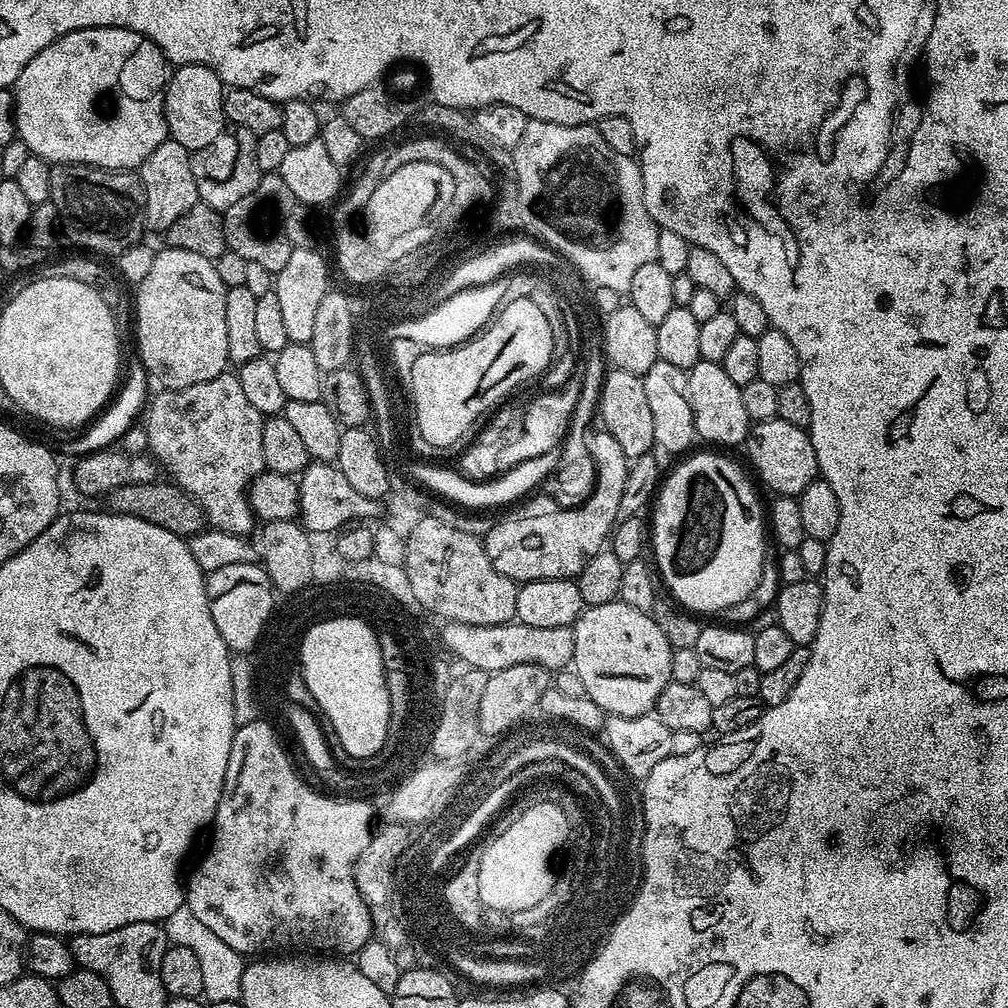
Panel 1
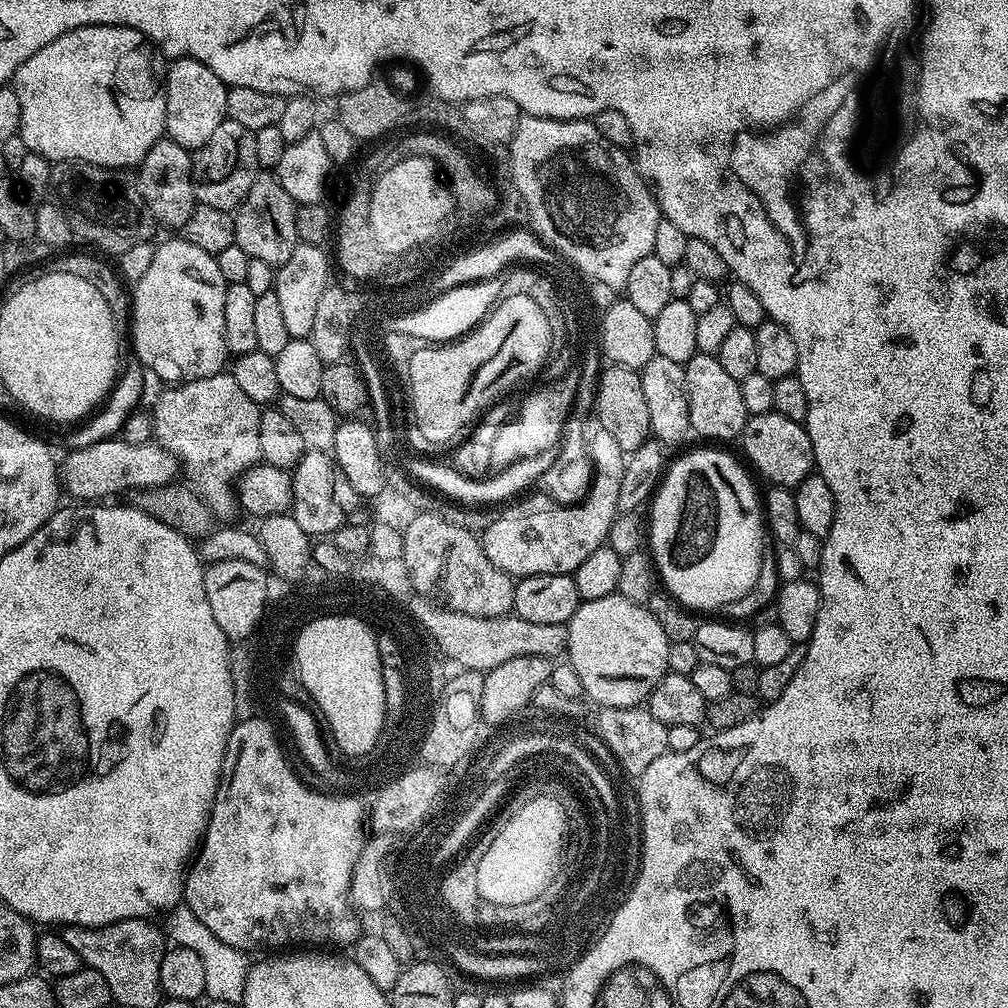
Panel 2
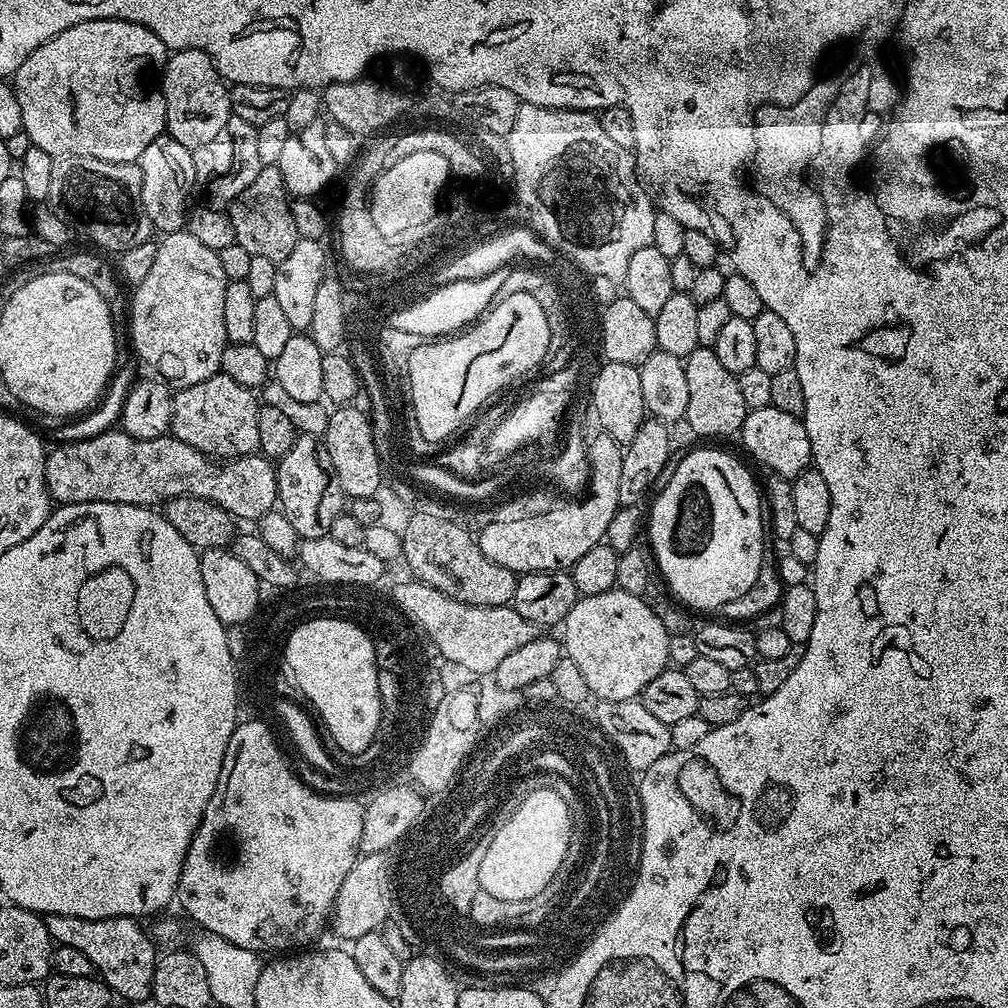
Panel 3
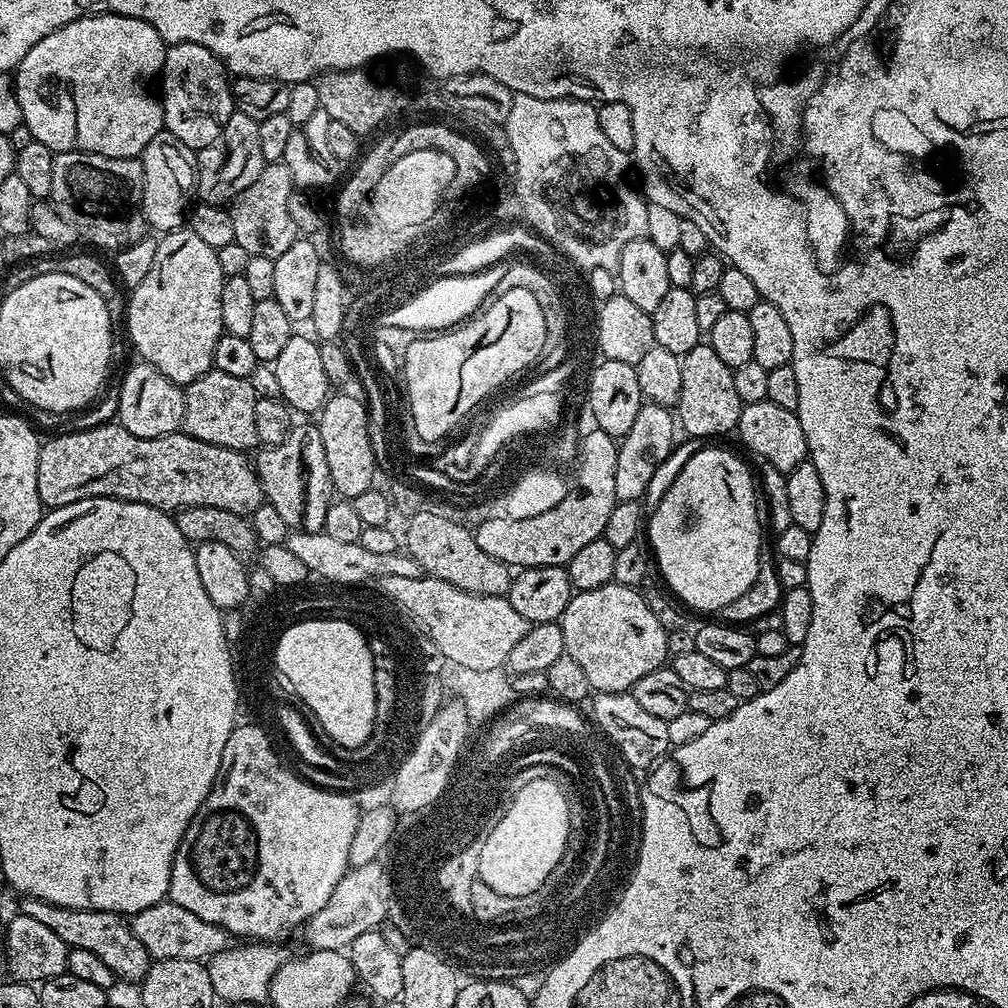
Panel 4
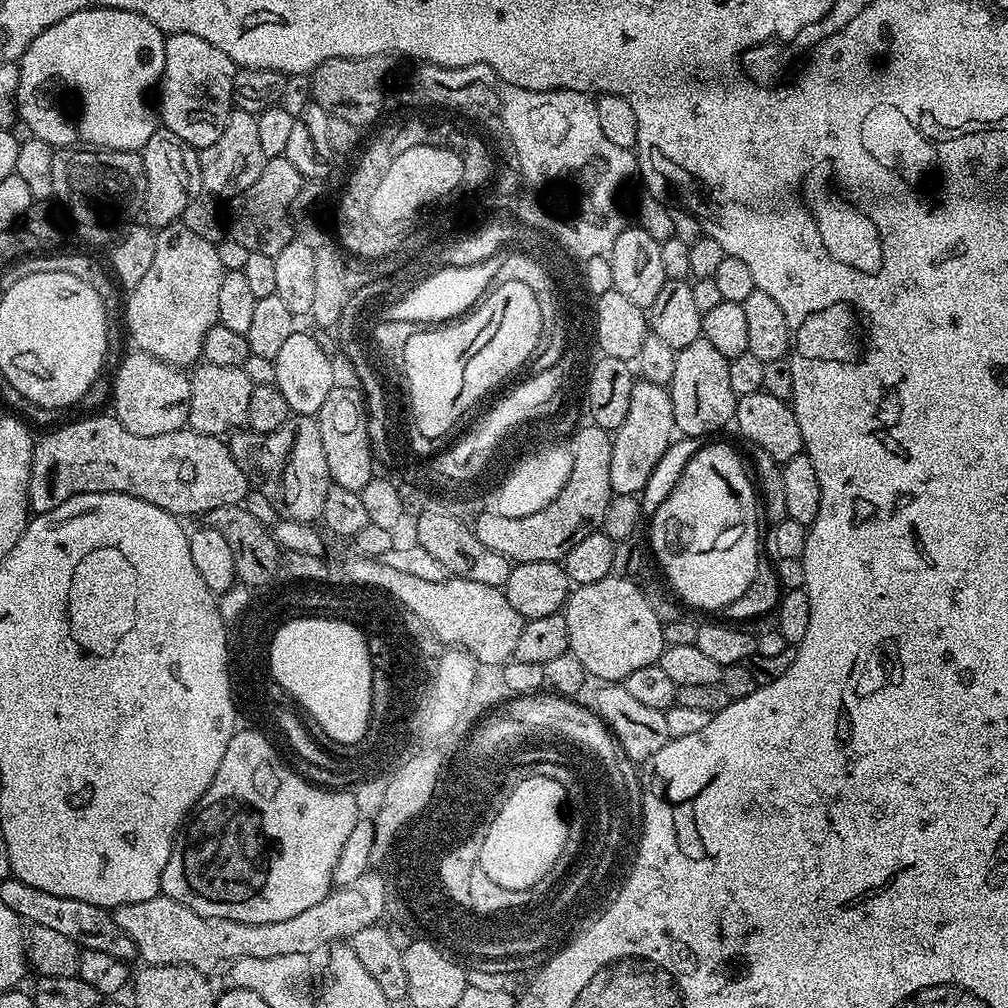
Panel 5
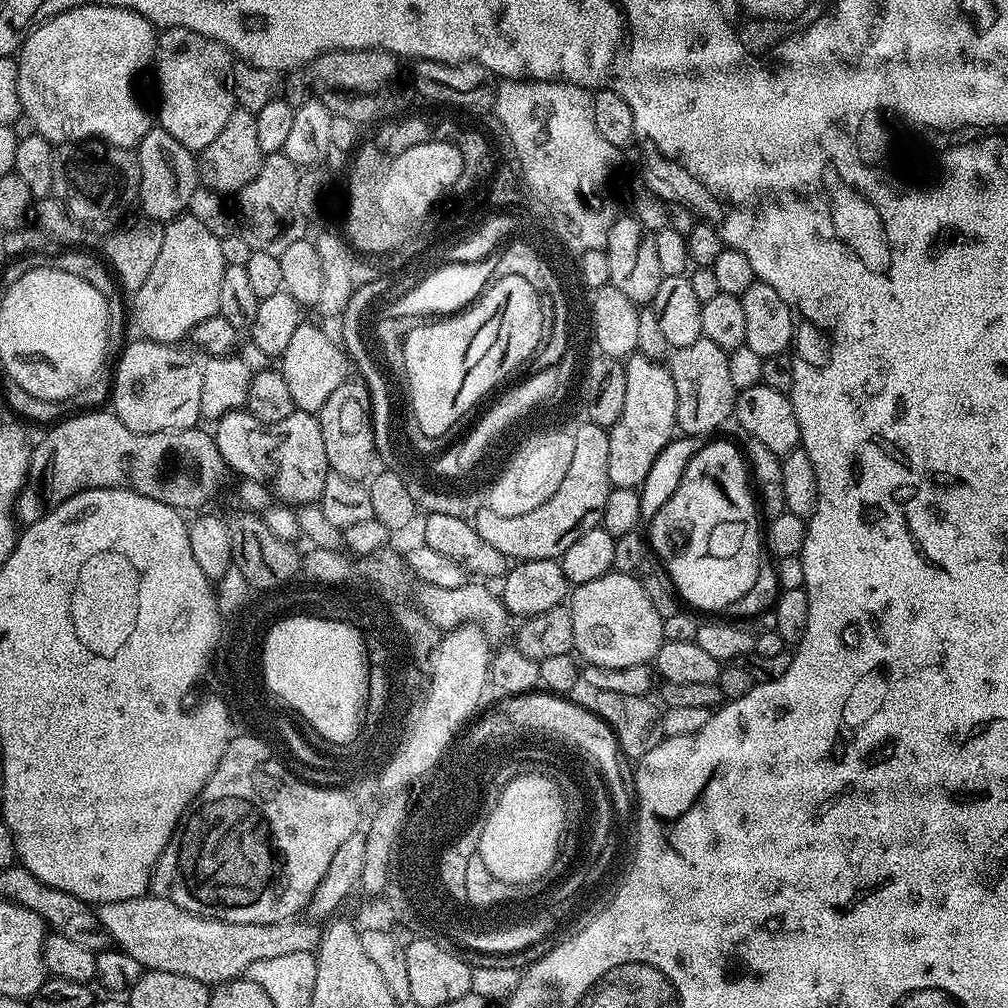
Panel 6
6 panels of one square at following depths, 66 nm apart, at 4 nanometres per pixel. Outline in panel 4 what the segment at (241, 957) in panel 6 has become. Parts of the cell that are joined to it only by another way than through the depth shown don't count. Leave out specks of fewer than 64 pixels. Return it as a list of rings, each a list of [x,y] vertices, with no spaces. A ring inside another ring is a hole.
[[[358,866],[349,867],[348,872],[334,886],[334,894],[330,894],[330,902],[314,914],[307,924],[303,925],[304,940],[309,949],[334,950],[335,952],[347,949],[358,934],[371,932],[371,925],[384,916],[384,904],[388,904],[388,876],[380,872],[380,868]],[[171,902],[155,904],[136,913],[131,917],[130,923],[138,942],[142,942],[142,946],[146,946],[148,955],[153,960],[190,958],[207,962],[221,948],[227,948],[230,944],[230,933],[226,929],[206,922],[202,918],[198,918],[198,914],[190,914],[190,910]]]

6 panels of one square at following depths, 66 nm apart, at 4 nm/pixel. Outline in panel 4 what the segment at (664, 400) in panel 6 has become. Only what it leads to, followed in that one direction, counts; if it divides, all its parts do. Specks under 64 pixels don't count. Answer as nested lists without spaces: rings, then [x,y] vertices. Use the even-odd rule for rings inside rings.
[[[651,402],[640,405],[634,426],[630,426],[628,433],[618,440],[618,467],[614,473],[614,494],[617,501],[643,501],[654,470],[665,462],[677,443],[676,432],[678,433],[678,424],[669,409]]]

